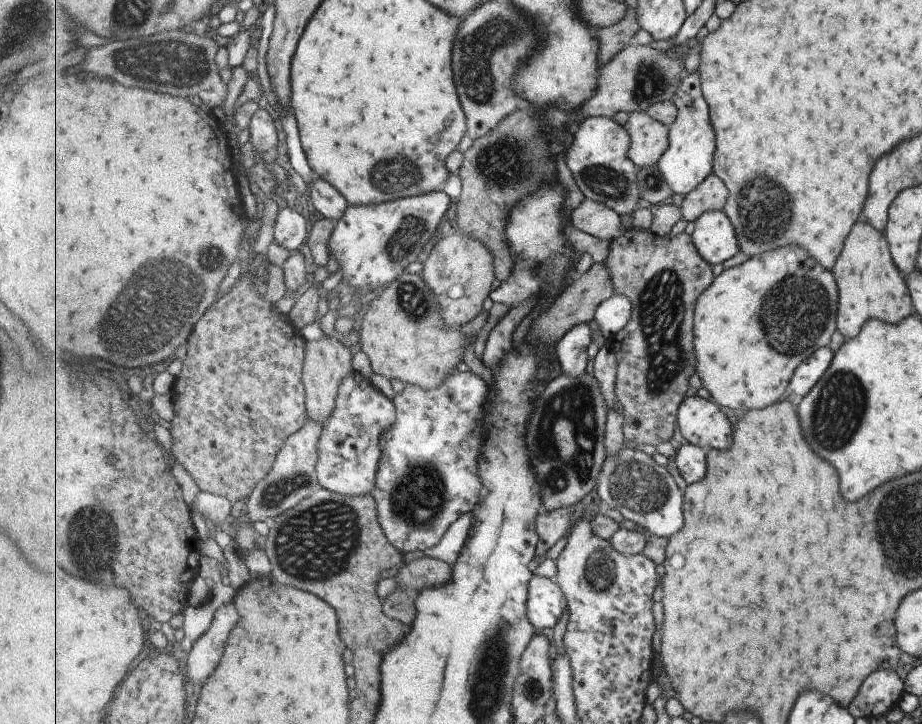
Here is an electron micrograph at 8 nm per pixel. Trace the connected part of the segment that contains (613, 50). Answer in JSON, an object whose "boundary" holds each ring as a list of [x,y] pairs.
{"boundary":[[[629,9],[627,16],[616,25],[599,28],[601,32],[601,66],[605,66],[612,58],[630,44],[633,36],[643,29],[638,11]]]}

